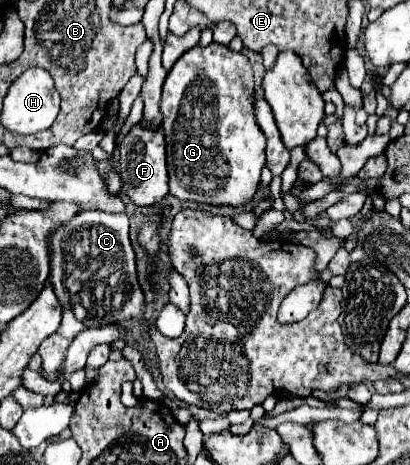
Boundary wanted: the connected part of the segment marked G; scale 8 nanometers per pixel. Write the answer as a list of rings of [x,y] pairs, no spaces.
[[[211,43],[207,47],[193,47],[193,51],[187,51],[181,55],[181,59],[173,65],[173,69],[167,73],[165,85],[163,85],[163,97],[161,97],[161,113],[163,113],[163,135],[165,135],[165,149],[167,149],[167,169],[169,169],[169,193],[181,201],[195,201],[195,203],[207,203],[215,207],[241,207],[249,203],[259,187],[261,169],[265,167],[265,135],[261,135],[261,129],[255,121],[253,111],[253,71],[251,63],[243,53],[233,53],[229,47],[221,47],[219,43]]]

